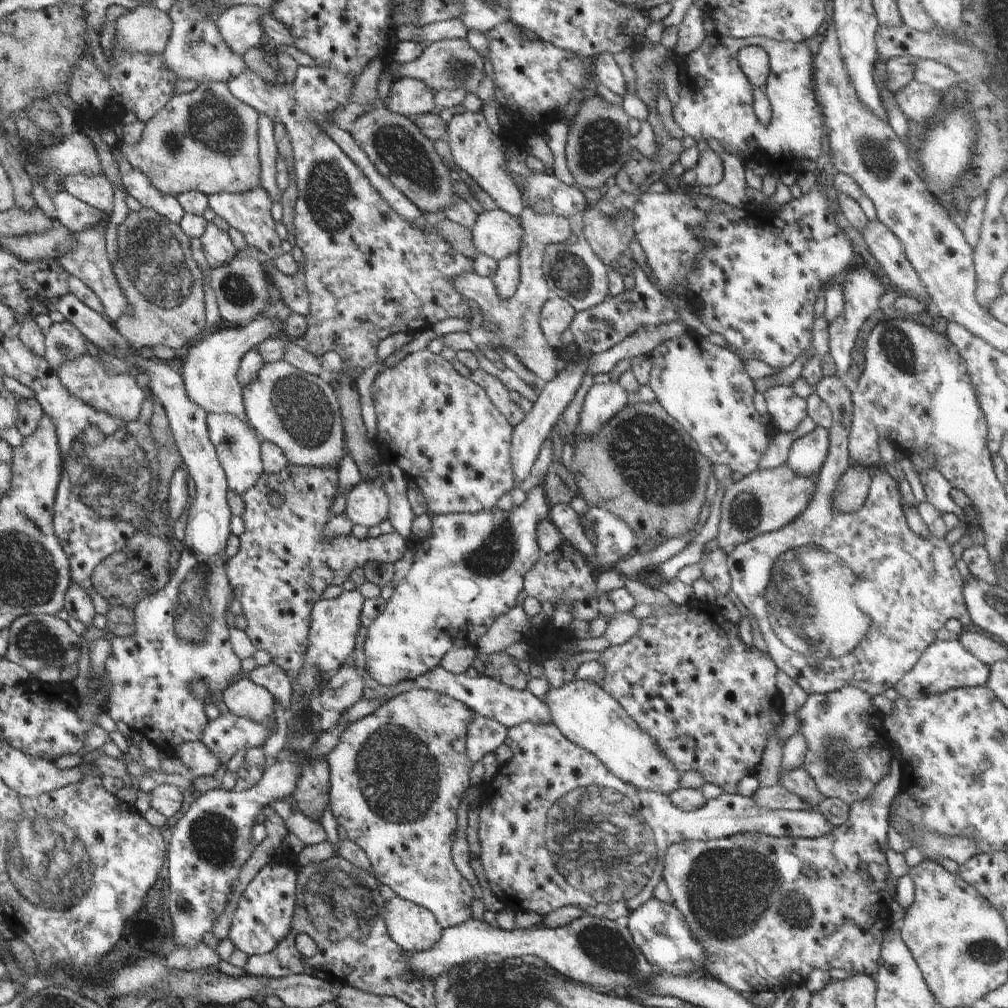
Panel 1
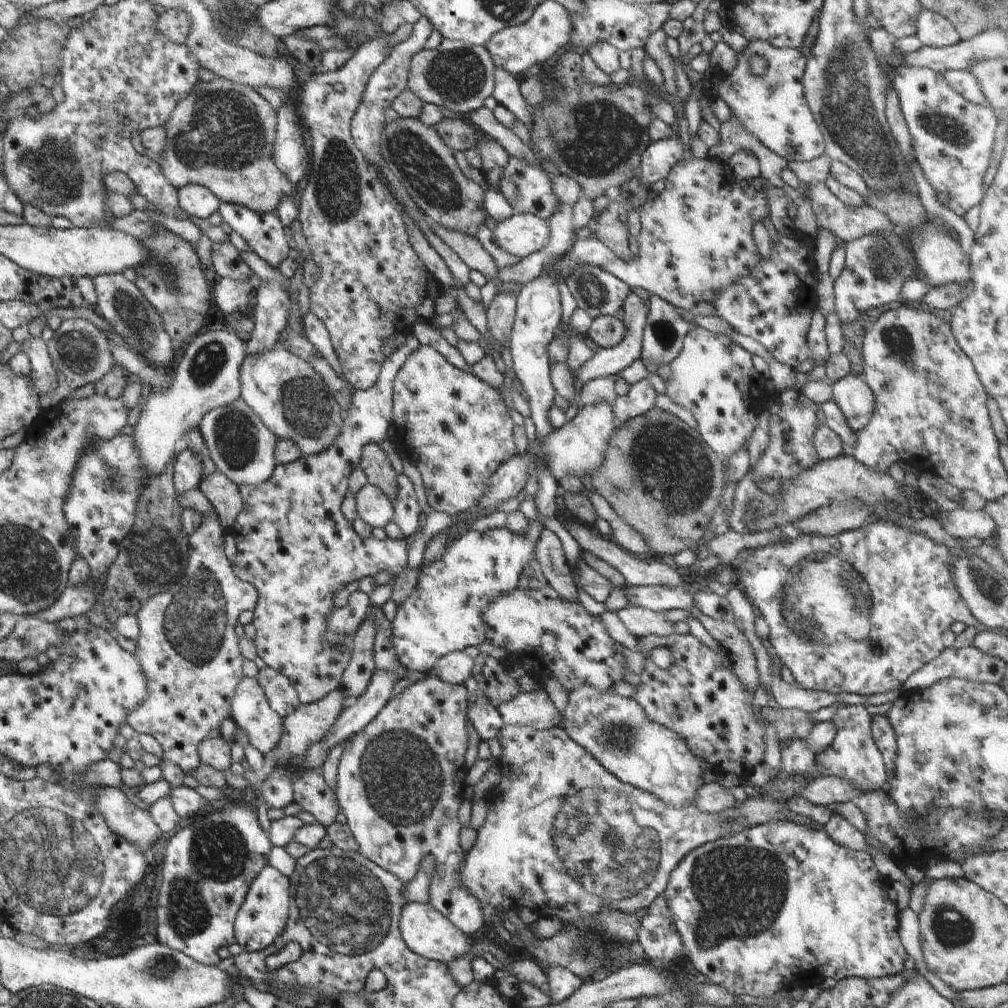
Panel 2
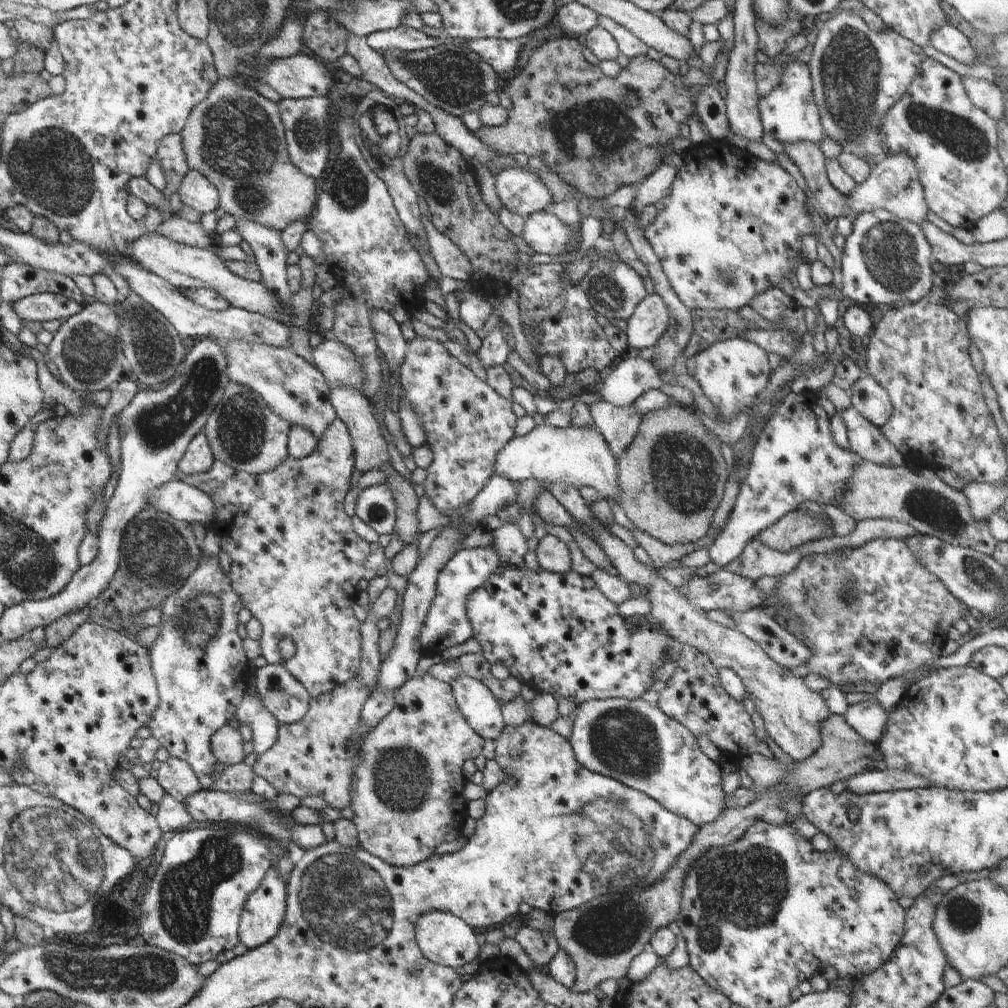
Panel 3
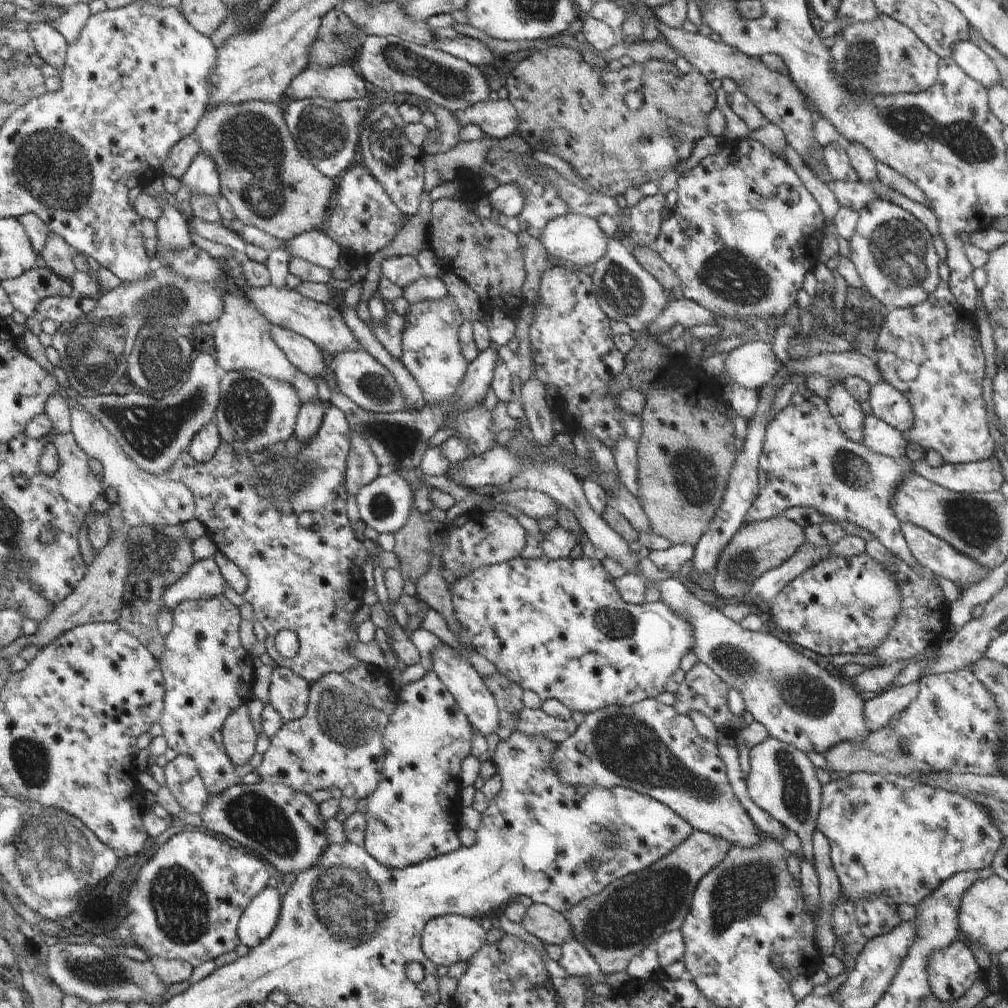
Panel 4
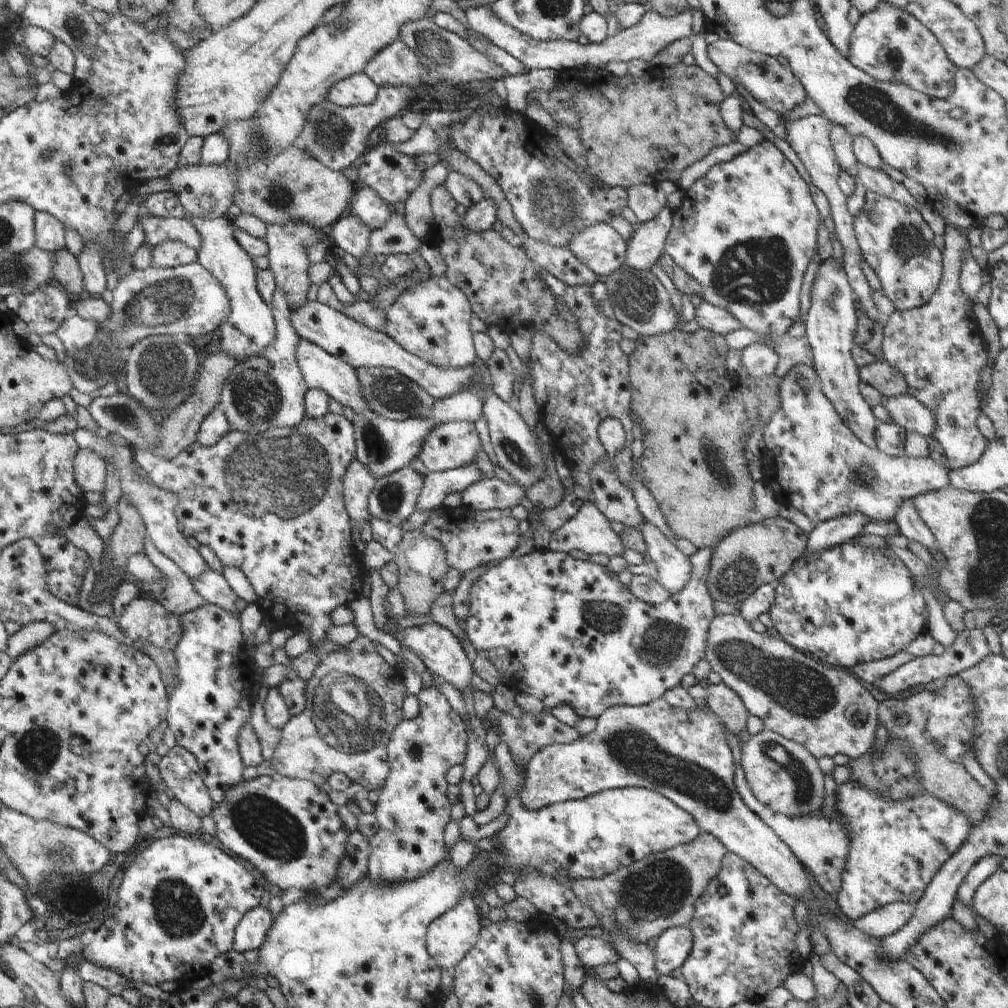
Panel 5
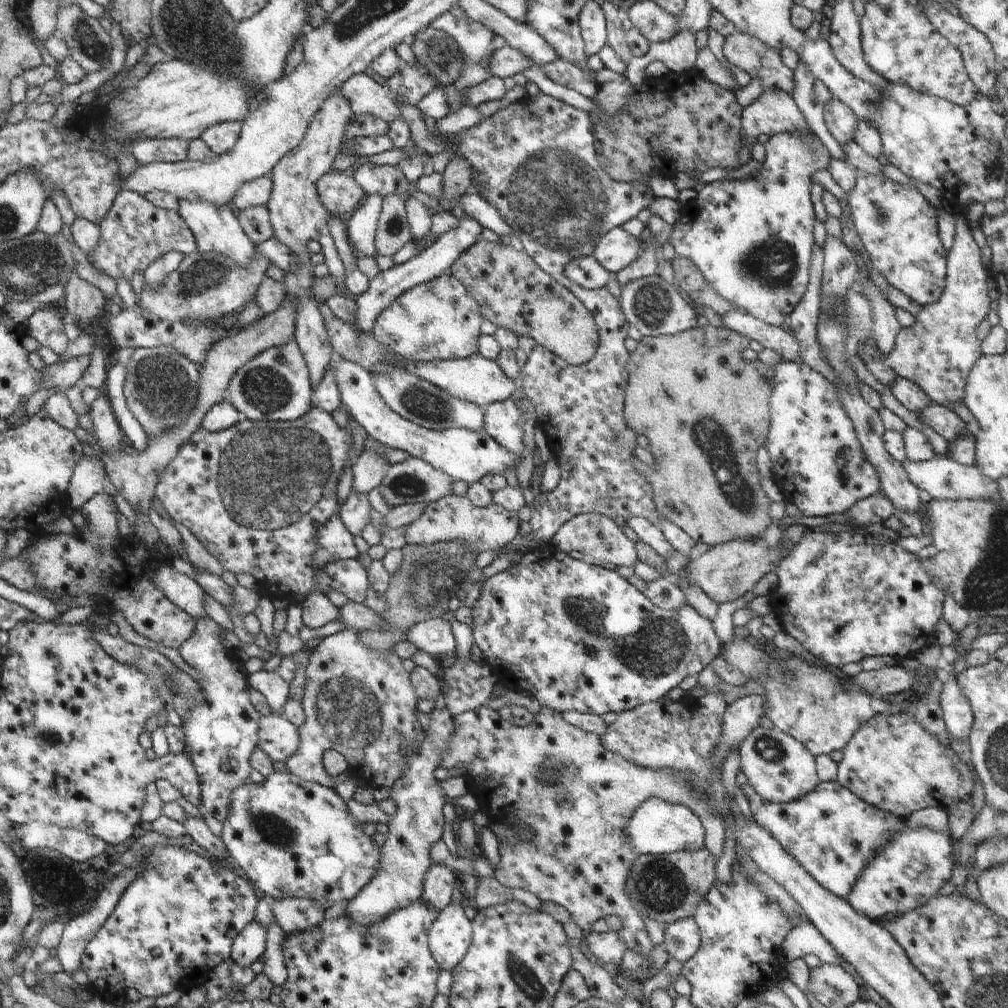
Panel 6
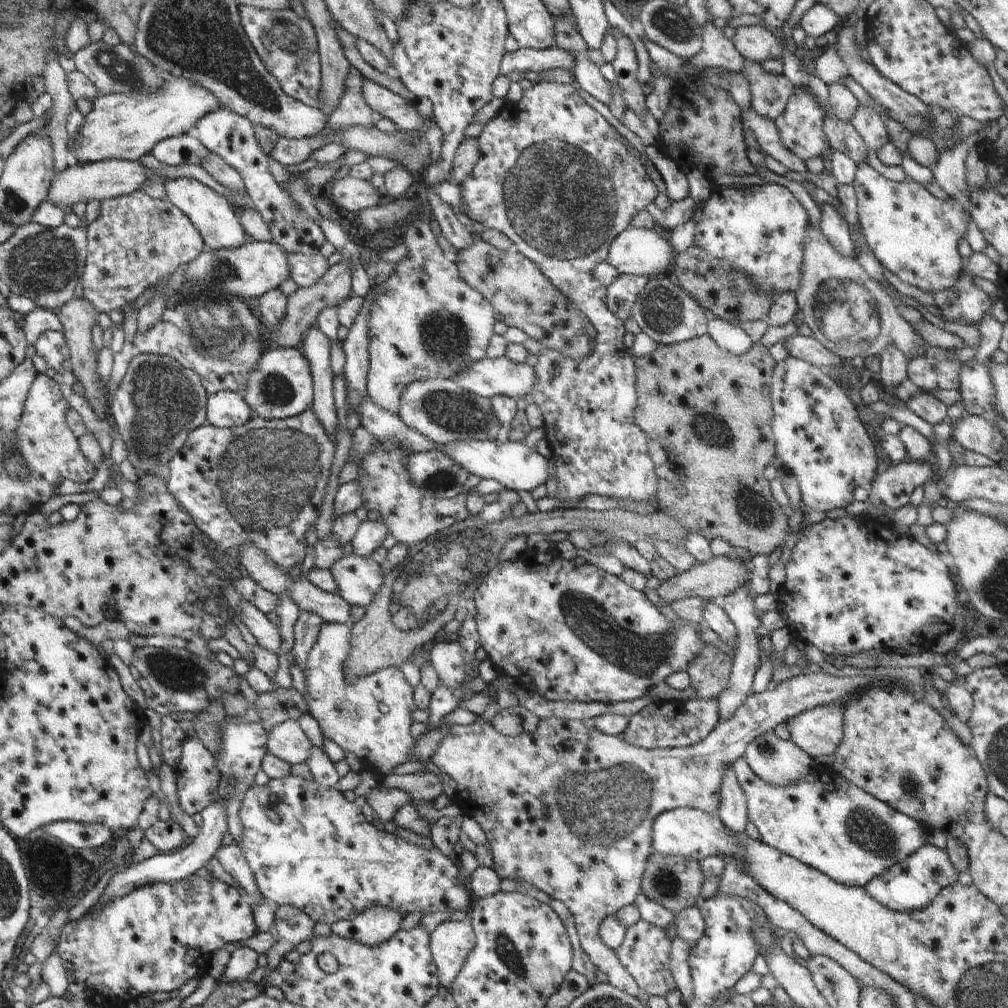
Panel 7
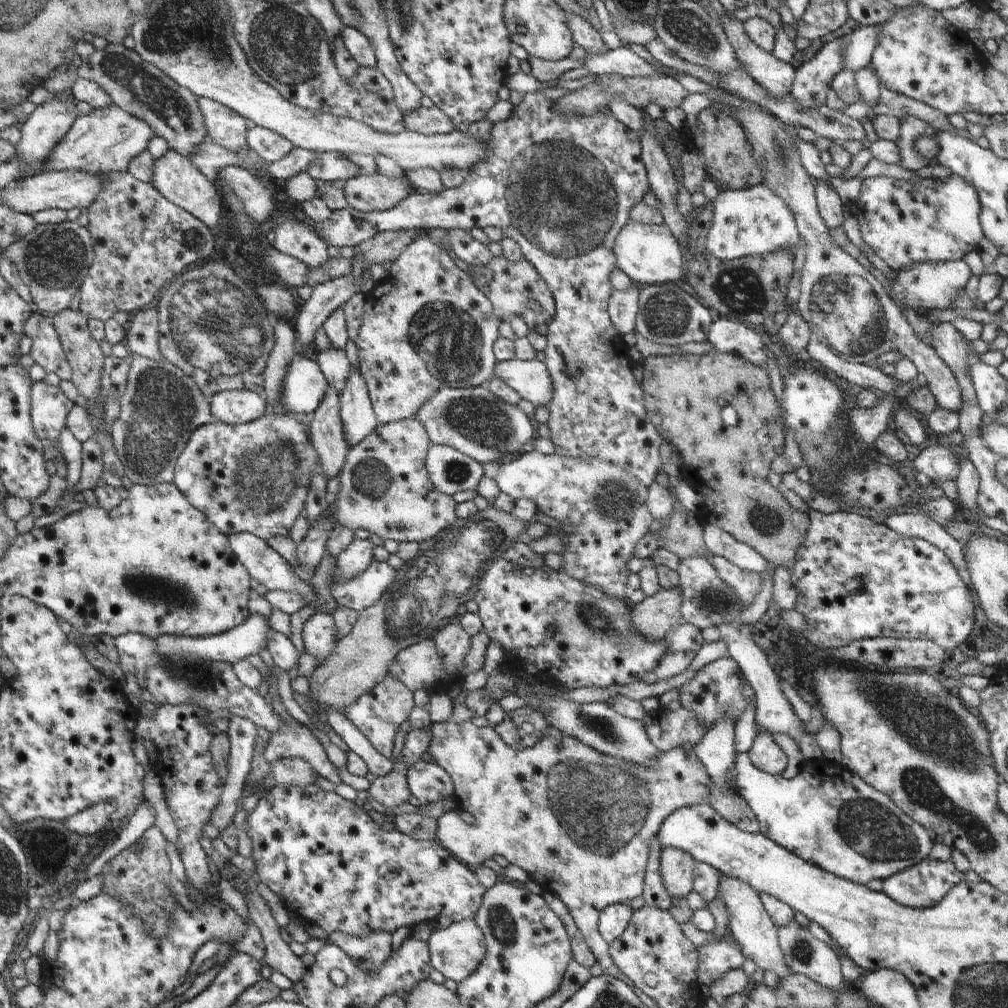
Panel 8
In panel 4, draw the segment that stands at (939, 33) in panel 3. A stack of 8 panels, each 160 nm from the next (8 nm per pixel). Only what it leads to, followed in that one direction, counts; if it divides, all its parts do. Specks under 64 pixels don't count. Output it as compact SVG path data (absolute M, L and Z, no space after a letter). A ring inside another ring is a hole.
M970 40L956 42L952 46L951 59L960 66L967 76L985 88L992 88L996 84L1000 85L1000 76L994 62Z

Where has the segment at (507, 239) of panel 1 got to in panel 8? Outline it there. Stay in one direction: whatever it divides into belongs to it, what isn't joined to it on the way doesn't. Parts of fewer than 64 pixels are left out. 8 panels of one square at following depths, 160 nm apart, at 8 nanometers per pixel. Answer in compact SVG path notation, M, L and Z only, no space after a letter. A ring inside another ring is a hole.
M628 222L618 233L612 254L617 258L617 268L633 280L636 286L677 283L683 284L686 260L682 248L665 225L643 225Z

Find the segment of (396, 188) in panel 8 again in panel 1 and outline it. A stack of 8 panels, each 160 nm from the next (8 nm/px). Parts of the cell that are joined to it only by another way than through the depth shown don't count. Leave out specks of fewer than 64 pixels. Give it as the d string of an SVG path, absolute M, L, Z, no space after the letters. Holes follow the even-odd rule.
M202 83L193 91L174 95L158 114L145 122L141 141L137 145L122 141L119 134L118 142L111 152L116 160L126 159L135 169L141 170L165 195L176 196L194 189L206 196L249 193L261 186L261 162L258 153L260 115L254 107L236 98L226 83Z

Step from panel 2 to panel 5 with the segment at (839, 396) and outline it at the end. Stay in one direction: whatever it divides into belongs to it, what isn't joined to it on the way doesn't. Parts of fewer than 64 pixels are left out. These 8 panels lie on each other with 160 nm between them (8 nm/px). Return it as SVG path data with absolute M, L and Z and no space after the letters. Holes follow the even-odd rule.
M906 393L897 397L887 397L883 406L898 426L907 432L917 432L932 441L937 427L934 413L916 397Z

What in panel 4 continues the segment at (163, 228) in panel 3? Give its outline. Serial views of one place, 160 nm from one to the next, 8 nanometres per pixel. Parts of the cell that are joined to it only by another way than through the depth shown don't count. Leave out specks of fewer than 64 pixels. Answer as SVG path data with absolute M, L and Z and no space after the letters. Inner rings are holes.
M194 218L188 222L189 234L194 233L202 239L218 243L234 249L238 255L243 256L248 243L238 233L223 224L207 223L206 221Z

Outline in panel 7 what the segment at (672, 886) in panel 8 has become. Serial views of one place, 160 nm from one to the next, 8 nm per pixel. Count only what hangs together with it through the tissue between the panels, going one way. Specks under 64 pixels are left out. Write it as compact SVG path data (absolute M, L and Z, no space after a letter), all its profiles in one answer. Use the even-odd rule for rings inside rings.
M654 852L648 857L645 873L642 875L641 890L675 914L685 908L696 906L696 900L700 899L700 887L704 881L699 861L680 855Z

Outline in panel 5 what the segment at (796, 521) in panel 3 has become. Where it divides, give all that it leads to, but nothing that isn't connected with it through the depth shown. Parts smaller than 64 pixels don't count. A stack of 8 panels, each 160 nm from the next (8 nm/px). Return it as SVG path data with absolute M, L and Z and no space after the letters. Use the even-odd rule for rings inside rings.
M782 517L764 519L758 523L750 522L745 527L734 529L724 538L718 541L710 557L707 570L706 586L714 601L728 602L728 604L740 605L747 597L763 584L776 585L790 570L794 561L802 557L807 550L807 533L793 522Z

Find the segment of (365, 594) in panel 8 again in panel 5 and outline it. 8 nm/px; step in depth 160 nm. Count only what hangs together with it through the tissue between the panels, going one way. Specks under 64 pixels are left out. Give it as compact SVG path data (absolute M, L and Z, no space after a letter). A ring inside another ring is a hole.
M329 412L318 418L305 417L293 427L276 427L265 430L261 433L243 433L232 430L225 434L217 443L212 446L204 446L198 441L189 444L174 459L165 459L150 451L138 449L133 451L135 460L150 476L152 483L167 493L175 494L177 505L174 514L178 519L178 530L184 537L196 538L201 545L206 545L216 554L223 565L238 567L244 576L251 582L255 590L256 604L262 609L264 616L267 616L275 623L276 629L288 627L294 630L295 634L307 632L309 634L310 646L314 646L326 639L326 631L332 626L329 614L340 605L348 606L352 600L362 596L362 575L365 573L365 566L357 557L357 550L353 545L351 535L351 522L345 507L343 478L345 477L348 465L355 460L355 432L352 422L344 415Z

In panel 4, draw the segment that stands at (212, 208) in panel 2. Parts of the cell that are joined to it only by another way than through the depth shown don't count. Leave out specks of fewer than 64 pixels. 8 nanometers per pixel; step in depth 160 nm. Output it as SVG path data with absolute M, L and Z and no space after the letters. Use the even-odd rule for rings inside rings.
M200 151L192 164L188 167L186 174L180 179L186 185L187 190L192 193L205 194L214 200L220 197L219 174L213 158Z

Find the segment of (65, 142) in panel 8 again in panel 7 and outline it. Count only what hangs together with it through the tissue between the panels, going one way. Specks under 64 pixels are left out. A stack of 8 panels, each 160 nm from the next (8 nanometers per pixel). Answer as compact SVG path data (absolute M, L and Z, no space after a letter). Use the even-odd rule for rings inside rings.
M165 71L160 72L160 76L165 80L165 84L158 92L149 95L142 95L141 93L136 92L131 93L130 95L124 93L112 93L109 95L101 95L96 100L94 100L92 110L87 116L84 117L84 122L82 123L81 129L78 130L75 139L72 140L69 136L69 141L67 142L69 151L75 156L75 159L78 163L93 163L96 161L103 161L108 159L118 159L121 161L138 161L139 158L142 158L142 156L145 154L150 153L157 142L169 139L170 137L193 133L196 121L200 117L203 117L204 114L213 111L215 108L222 107L221 102L211 92L204 90L201 86L195 85L193 82L187 81L185 78L172 76L170 73L166 73Z

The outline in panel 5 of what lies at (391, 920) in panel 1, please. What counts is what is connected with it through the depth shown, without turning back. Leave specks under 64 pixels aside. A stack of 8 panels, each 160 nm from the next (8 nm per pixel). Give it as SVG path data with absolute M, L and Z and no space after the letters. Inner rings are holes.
M466 895L457 902L457 905L454 905L454 908L446 911L427 926L426 948L441 969L452 971L456 963L460 962L473 948L481 929L479 914L479 909L474 905L472 897Z

